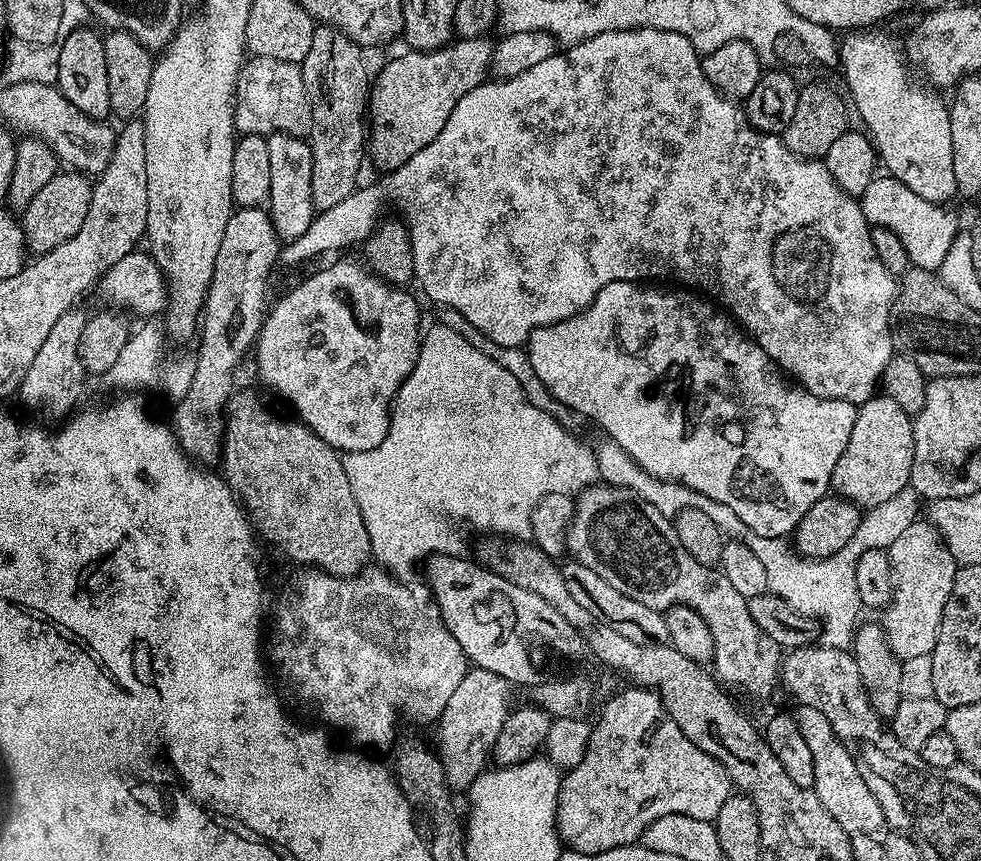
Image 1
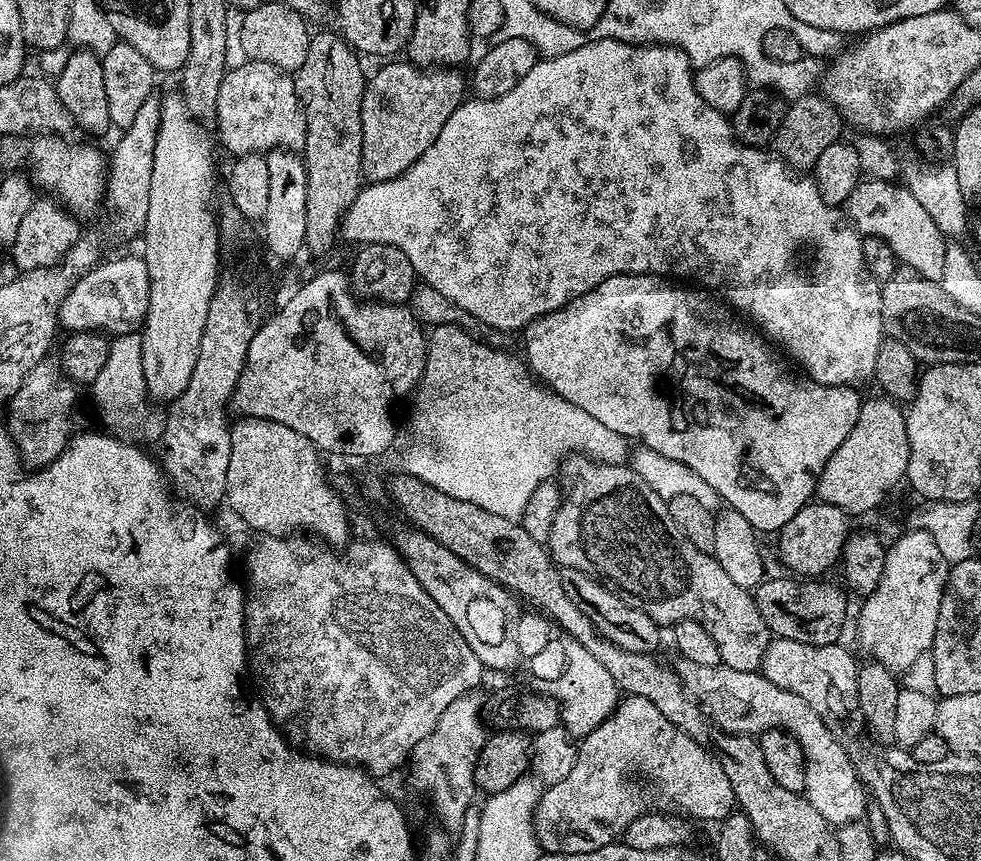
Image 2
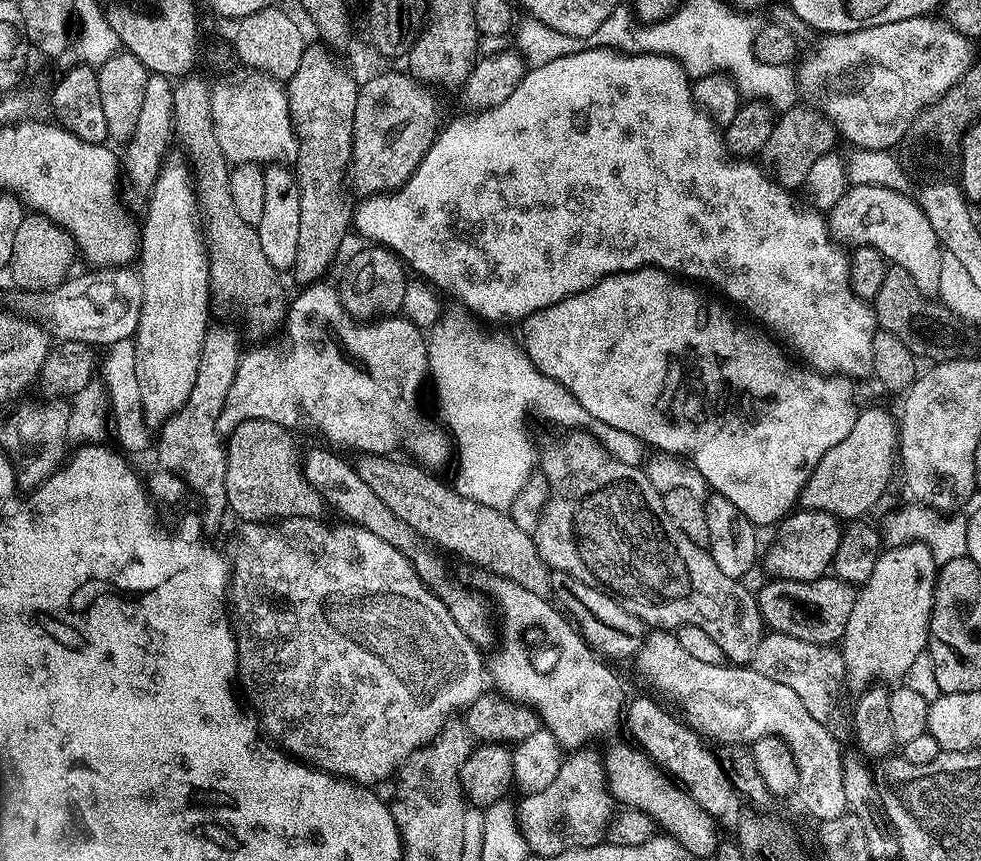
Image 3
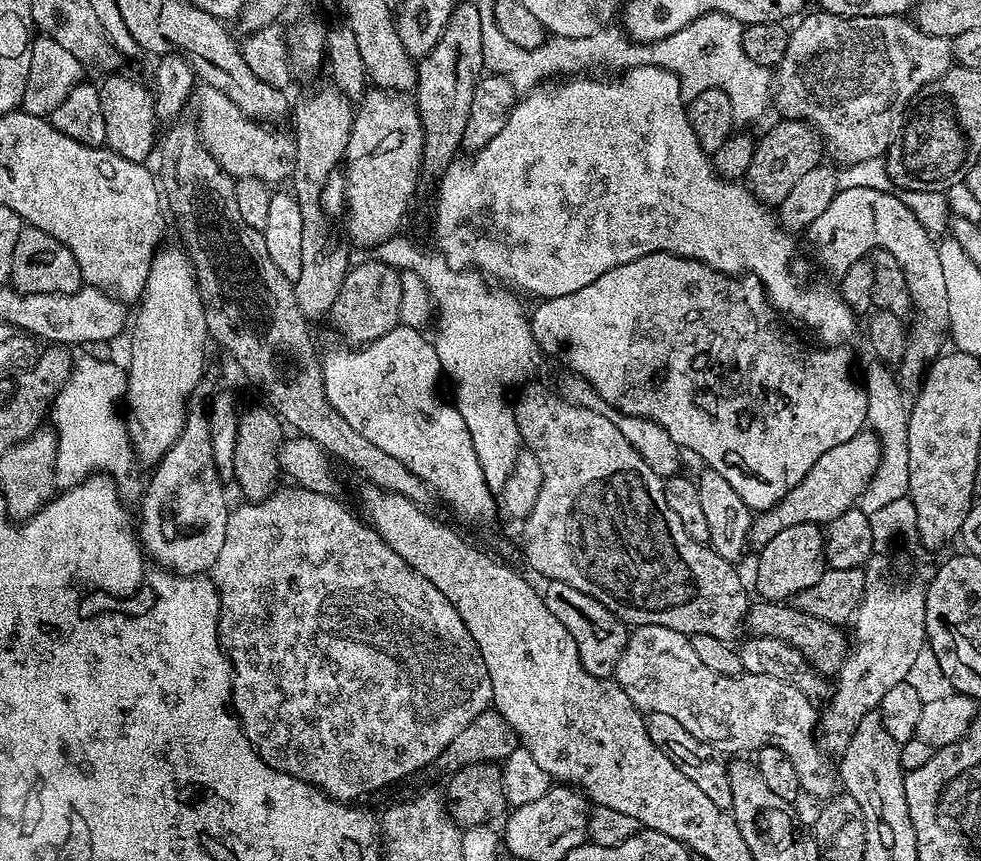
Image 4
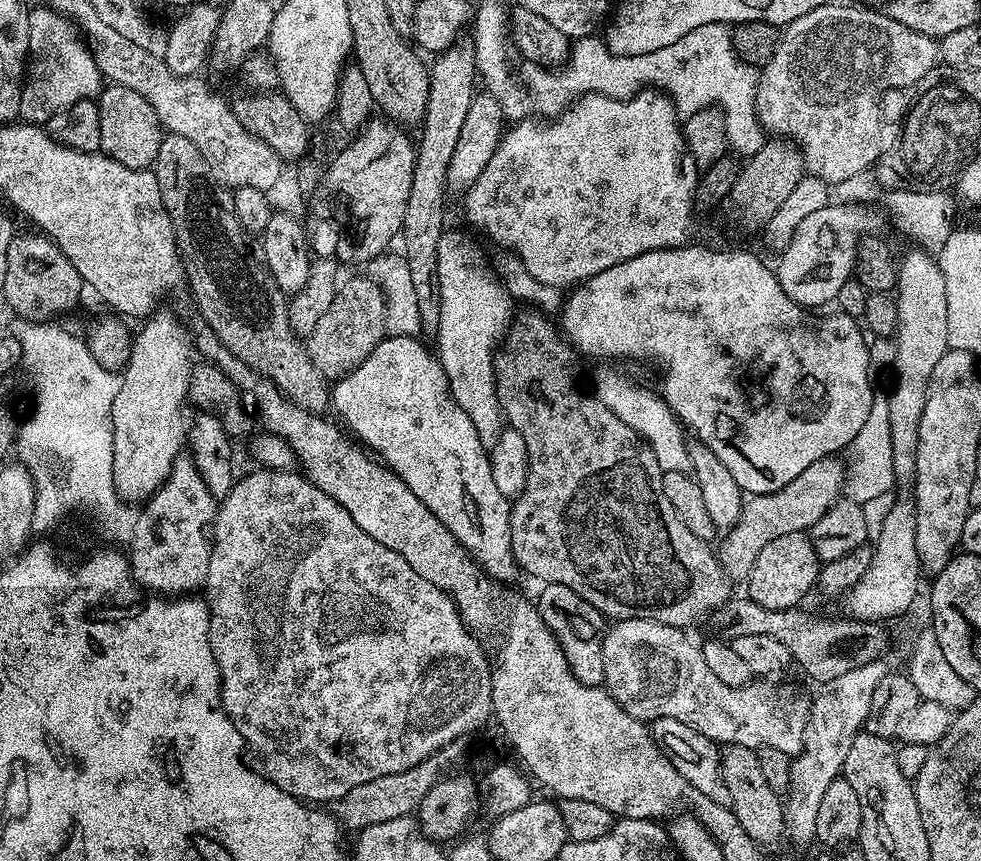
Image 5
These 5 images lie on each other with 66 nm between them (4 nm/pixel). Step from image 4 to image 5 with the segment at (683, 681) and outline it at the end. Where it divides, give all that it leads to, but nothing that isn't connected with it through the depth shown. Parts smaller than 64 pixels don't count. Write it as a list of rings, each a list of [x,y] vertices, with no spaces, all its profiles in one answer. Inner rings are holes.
[[[634,618],[618,620],[613,628],[603,633],[604,638],[604,683],[613,698],[635,720],[651,722],[658,718],[678,718],[678,722],[686,722],[698,734],[710,738],[718,746],[737,744],[747,748],[773,748],[782,750],[782,754],[797,757],[804,748],[804,735],[808,721],[809,697],[803,696],[796,688],[780,682],[753,682],[735,688],[726,686],[726,682],[713,674],[710,666],[706,666],[706,658],[702,658],[700,644],[692,641],[683,628],[666,626],[662,622]]]

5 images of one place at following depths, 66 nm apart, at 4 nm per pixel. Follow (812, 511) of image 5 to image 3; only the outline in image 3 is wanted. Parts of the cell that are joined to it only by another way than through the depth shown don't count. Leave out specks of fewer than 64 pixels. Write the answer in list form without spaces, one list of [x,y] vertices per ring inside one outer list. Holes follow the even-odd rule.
[[[868,408],[856,417],[856,425],[838,446],[822,454],[822,462],[814,466],[798,501],[801,509],[818,510],[851,522],[864,517],[875,509],[878,498],[888,491],[892,480],[892,467],[898,464],[898,422],[880,408]]]

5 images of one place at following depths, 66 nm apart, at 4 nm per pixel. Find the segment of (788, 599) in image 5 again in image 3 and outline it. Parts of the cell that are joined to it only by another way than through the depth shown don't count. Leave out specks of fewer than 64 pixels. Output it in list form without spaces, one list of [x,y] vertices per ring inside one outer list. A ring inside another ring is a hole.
[[[793,510],[780,521],[776,537],[762,556],[762,566],[769,577],[778,580],[816,580],[831,569],[838,550],[842,524],[837,517],[818,510]]]

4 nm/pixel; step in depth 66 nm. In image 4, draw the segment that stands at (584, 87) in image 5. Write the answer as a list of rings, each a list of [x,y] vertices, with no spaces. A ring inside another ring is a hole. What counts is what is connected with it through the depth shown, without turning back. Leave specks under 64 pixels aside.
[[[707,12],[700,16],[690,26],[678,30],[678,34],[672,34],[669,38],[662,38],[658,44],[638,43],[628,37],[628,33],[623,27],[607,26],[600,32],[591,34],[590,37],[584,38],[564,38],[552,36],[545,39],[543,44],[537,48],[523,48],[507,44],[506,41],[499,38],[489,39],[482,46],[482,58],[484,59],[485,69],[493,76],[504,76],[515,86],[517,93],[527,94],[534,88],[541,87],[545,82],[551,81],[556,77],[571,77],[573,74],[580,74],[583,68],[616,68],[612,70],[627,70],[637,68],[640,65],[656,65],[659,68],[670,70],[679,78],[680,89],[685,101],[691,102],[703,90],[718,88],[726,94],[732,103],[732,118],[737,125],[756,124],[757,133],[763,134],[768,132],[773,121],[767,120],[764,115],[774,108],[774,76],[769,69],[759,68],[750,58],[746,58],[746,50],[742,50],[742,34],[744,28],[734,18],[726,14],[717,12]]]

